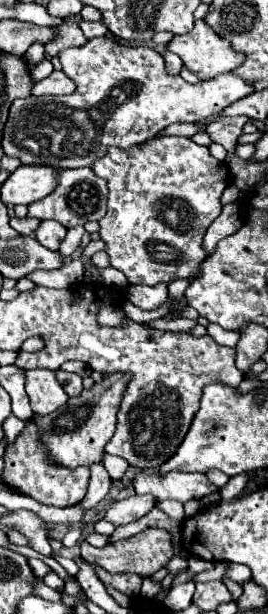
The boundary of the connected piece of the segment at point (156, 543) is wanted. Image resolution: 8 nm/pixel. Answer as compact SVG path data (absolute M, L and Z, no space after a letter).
M146 529L146 531L140 531L138 535L132 535L130 539L122 539L118 543L108 543L102 549L96 549L87 541L83 541L80 545L80 556L90 563L104 567L110 573L138 573L142 577L150 577L166 561L172 559L172 539L162 529Z

